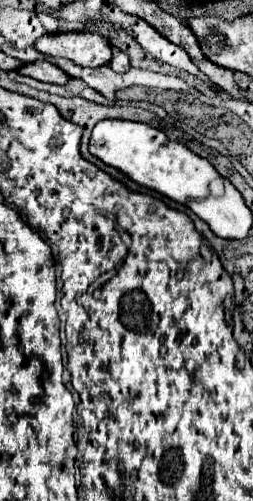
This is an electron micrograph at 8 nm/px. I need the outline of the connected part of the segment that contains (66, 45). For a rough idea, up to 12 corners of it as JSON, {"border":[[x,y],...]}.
{"border":[[46,33],[34,43],[44,55],[100,67],[112,57],[96,33]]}

